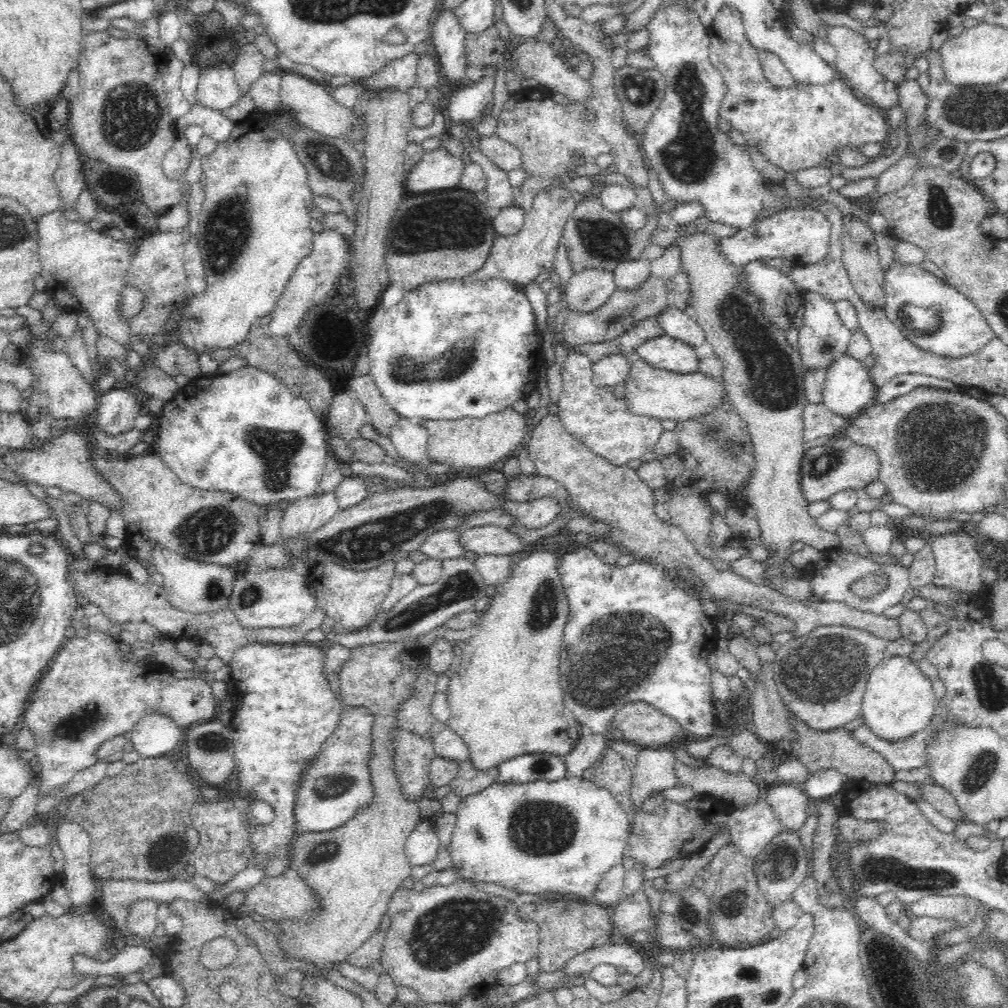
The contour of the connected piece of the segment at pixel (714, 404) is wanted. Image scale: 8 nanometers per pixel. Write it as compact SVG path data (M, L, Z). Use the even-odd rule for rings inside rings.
M635 354L630 355L633 362L631 363L631 372L623 381L625 383L624 398L630 412L637 415L651 416L664 420L690 420L698 416L710 414L714 408L720 408L720 402L727 395L726 387L720 377L706 376L700 372L691 374L675 374L649 366L646 362L637 358Z

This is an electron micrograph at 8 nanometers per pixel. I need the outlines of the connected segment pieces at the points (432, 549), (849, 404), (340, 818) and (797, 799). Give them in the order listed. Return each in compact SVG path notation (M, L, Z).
M460 529L457 530L438 530L426 538L417 551L427 559L443 561L450 558L460 558L466 552L459 543Z
M846 353L827 370L822 402L834 414L851 420L872 404L877 389L863 362Z
M343 704L341 717L338 728L326 738L300 782L294 810L299 833L334 830L352 820L358 810L368 808L374 799L368 762L373 751L371 734L376 716L363 706Z
M774 783L764 787L763 798L773 809L781 826L797 833L809 817L810 799L801 786L787 783Z

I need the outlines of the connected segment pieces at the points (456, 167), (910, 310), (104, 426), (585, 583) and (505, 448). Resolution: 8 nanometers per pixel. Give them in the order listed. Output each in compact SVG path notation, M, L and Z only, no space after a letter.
M443 145L434 150L425 151L416 163L416 166L407 173L406 179L404 180L404 188L408 192L419 193L458 188L465 165L460 157L450 155Z
M892 262L885 270L882 288L886 296L885 316L906 339L926 352L944 358L962 358L979 352L996 337L974 302L926 271L921 263Z
M123 386L100 393L94 426L112 436L132 430L134 420L140 415L136 396Z
M579 546L574 552L567 552L558 562L558 577L564 585L565 594L570 600L570 620L566 624L564 634L564 648L562 648L562 664L560 664L560 676L562 676L562 690L565 696L565 708L573 724L578 725L579 737L574 741L573 749L565 755L567 777L583 779L583 774L597 764L608 740L607 730L614 715L628 702L647 702L656 710L673 718L688 733L691 739L708 738L720 732L720 722L714 717L714 697L712 695L712 669L708 667L706 656L714 649L717 637L715 619L704 613L704 606L700 598L692 594L684 585L671 578L668 573L654 563L631 560L626 566L618 564L604 564L590 546Z
M512 407L488 414L484 418L458 418L458 420L425 420L419 425L429 432L427 461L432 459L448 464L452 471L471 469L489 470L495 462L510 456L528 438L526 418Z

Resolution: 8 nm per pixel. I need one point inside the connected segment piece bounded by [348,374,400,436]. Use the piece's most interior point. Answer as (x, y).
(383, 416)

